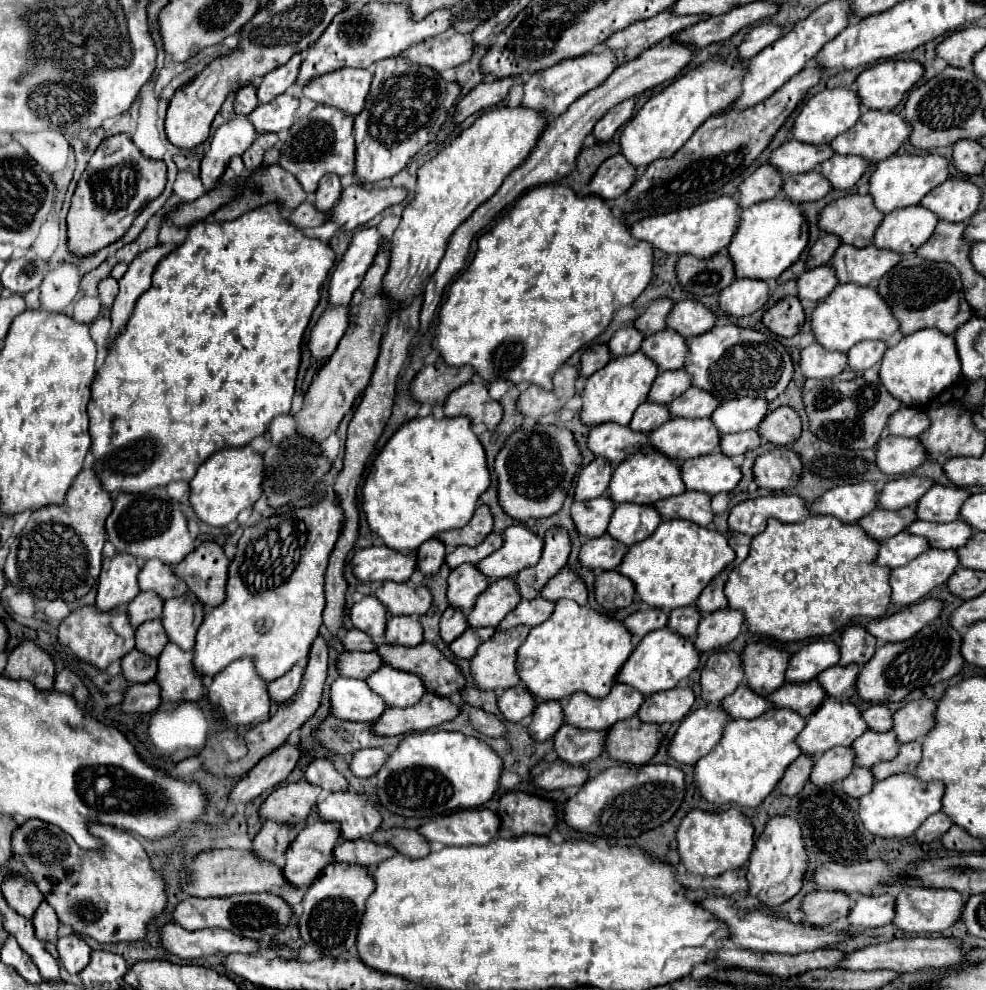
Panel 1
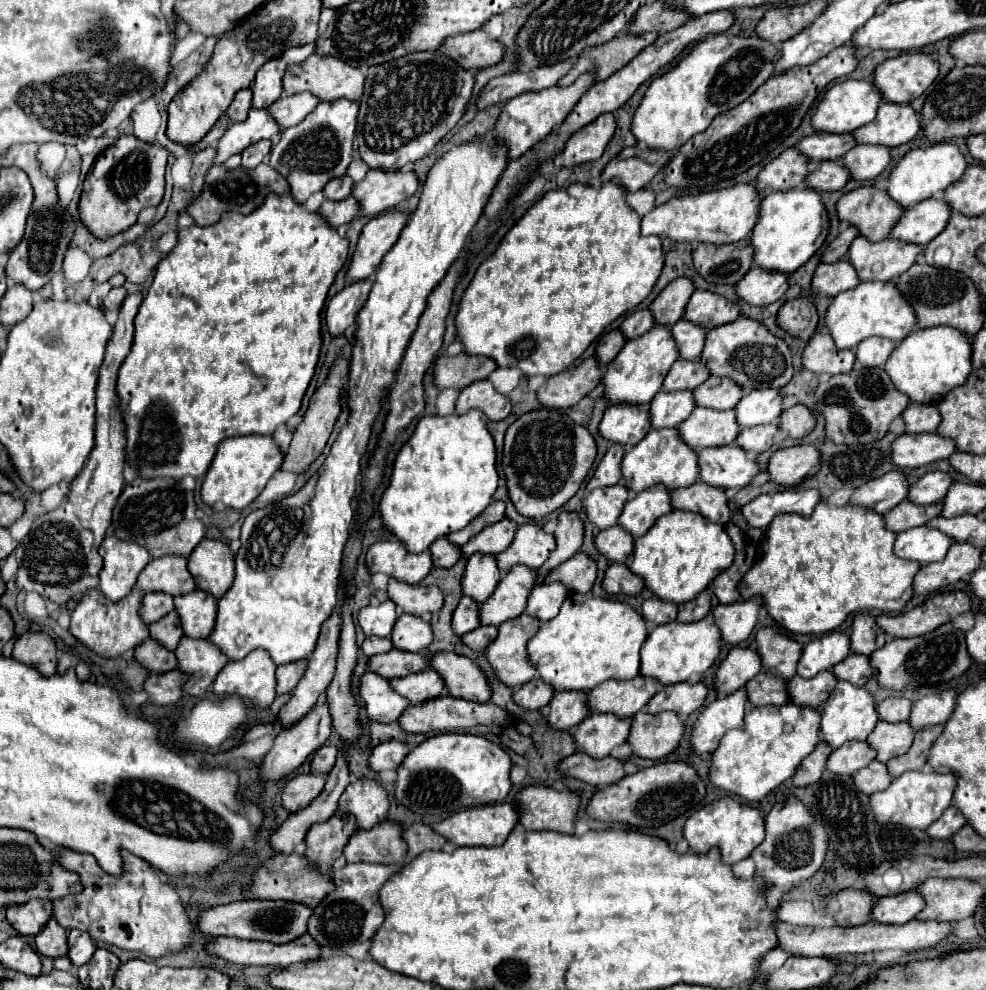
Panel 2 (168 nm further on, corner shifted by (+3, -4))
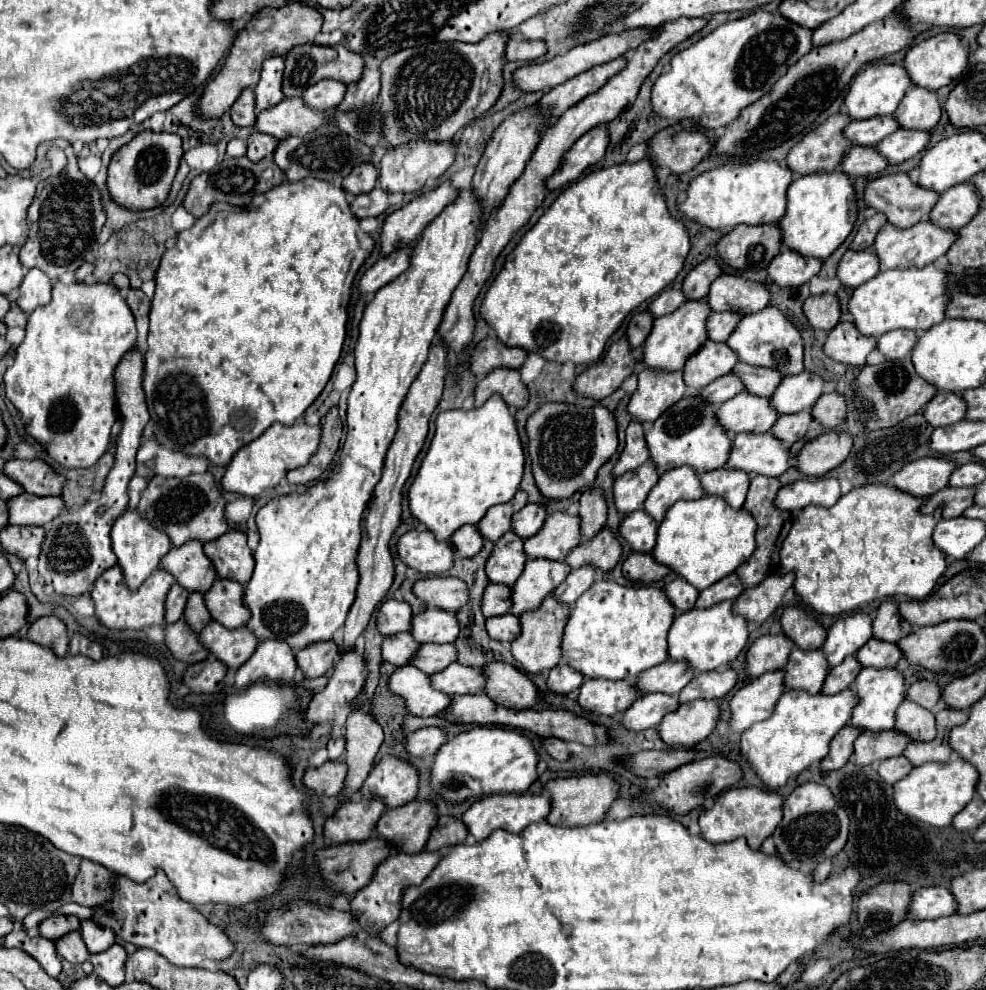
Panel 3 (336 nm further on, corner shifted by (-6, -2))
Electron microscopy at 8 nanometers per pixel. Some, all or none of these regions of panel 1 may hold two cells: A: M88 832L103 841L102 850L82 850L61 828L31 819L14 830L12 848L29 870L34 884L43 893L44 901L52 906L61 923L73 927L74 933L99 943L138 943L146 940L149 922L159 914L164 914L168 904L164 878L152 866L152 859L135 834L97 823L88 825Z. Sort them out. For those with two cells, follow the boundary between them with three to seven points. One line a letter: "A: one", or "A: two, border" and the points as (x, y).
A: one

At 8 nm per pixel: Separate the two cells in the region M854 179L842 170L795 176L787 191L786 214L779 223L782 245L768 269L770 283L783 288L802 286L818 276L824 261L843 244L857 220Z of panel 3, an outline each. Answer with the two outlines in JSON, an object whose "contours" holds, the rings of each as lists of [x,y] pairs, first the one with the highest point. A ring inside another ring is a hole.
{"contours":[[[[842,170],[795,176],[787,191],[786,214],[779,223],[782,245],[805,257],[824,261],[843,244],[857,220],[854,179]]],[[[783,246],[779,254],[771,260],[766,272],[770,283],[791,288],[809,283],[811,278],[818,276],[823,263],[821,258],[805,257]]]]}

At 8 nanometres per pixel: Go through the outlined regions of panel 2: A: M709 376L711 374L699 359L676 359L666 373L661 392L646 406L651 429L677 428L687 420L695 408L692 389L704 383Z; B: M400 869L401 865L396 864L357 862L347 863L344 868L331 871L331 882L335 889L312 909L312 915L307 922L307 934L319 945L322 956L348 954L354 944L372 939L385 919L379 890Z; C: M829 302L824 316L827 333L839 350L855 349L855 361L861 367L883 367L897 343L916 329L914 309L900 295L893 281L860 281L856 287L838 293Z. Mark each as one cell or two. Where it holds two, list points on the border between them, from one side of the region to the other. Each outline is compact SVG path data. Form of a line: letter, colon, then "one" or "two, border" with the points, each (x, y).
A: two, border (661, 391), (671, 392), (680, 389), (691, 391)
B: one
C: two, border (896, 343), (884, 337), (871, 336), (864, 339), (854, 348)

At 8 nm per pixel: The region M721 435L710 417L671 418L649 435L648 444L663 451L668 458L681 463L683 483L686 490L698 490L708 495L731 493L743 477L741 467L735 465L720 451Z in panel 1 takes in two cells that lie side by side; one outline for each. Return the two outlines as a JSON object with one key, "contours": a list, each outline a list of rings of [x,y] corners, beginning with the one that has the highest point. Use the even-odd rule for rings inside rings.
{"contours":[[[[710,417],[707,418],[671,418],[649,435],[648,444],[663,451],[668,458],[682,464],[690,458],[697,458],[720,451],[721,435]]],[[[723,451],[685,460],[681,464],[681,472],[686,490],[698,490],[708,495],[719,494],[719,492],[731,493],[739,485],[739,481],[743,477],[741,467],[735,465],[731,458],[723,454]]]]}

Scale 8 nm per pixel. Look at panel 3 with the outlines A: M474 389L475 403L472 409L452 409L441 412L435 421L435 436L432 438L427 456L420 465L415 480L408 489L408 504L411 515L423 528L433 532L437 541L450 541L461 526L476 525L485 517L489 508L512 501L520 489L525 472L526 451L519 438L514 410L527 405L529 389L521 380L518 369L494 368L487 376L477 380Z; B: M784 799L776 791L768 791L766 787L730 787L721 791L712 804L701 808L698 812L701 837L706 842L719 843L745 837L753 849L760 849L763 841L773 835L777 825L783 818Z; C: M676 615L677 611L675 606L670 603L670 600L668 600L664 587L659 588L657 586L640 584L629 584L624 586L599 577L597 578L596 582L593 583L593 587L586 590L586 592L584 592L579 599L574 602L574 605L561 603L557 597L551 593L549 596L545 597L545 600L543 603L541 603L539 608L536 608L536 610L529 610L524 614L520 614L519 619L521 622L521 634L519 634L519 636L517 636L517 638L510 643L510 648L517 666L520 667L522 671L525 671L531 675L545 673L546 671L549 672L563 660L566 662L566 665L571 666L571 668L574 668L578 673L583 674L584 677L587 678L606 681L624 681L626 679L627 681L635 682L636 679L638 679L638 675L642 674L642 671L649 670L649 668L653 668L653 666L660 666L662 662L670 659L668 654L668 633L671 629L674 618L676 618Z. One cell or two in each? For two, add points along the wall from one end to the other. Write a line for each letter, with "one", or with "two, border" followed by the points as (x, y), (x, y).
A: two, border (474, 407), (481, 405), (493, 393), (498, 393), (513, 410)
B: one
C: two, border (572, 605), (561, 635), (563, 659)

